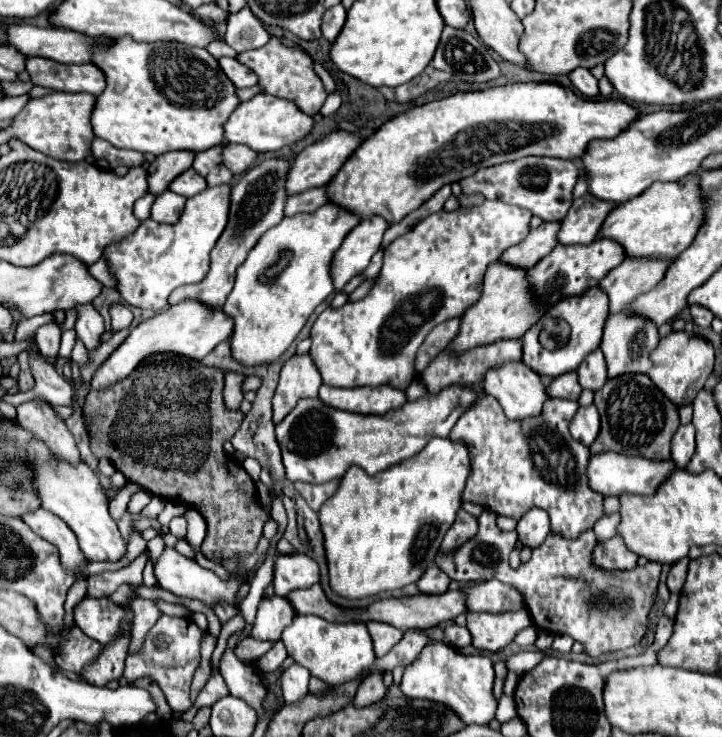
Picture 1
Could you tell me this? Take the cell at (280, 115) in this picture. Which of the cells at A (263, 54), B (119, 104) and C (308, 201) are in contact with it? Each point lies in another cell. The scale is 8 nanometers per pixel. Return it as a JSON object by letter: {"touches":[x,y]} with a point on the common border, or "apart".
{"A":{"touches":[289,100]},"B":{"touches":[227,119]},"C":"apart"}

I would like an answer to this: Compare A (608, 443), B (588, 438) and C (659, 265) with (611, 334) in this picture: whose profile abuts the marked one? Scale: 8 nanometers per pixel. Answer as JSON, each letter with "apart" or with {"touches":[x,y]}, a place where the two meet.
{"A":{"touches":[627,372]},"B":"apart","C":{"touches":[618,312]}}

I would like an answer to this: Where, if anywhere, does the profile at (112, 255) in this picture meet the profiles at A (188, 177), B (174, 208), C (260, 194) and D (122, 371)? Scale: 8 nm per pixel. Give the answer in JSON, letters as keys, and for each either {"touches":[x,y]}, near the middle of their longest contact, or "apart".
{"A":{"touches":[198,192]},"B":{"touches":[174,222]},"C":{"touches":[209,253]},"D":{"touches":[161,309]}}

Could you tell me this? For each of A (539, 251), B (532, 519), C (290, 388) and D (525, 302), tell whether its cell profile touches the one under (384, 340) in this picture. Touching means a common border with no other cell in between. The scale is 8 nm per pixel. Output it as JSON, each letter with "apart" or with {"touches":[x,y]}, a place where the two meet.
{"A":{"touches":[513,244]},"B":"apart","C":{"touches":[316,368]},"D":{"touches":[480,287]}}

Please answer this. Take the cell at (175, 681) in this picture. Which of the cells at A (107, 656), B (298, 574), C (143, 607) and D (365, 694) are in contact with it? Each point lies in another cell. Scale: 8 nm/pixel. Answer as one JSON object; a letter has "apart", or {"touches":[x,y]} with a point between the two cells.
{"A":{"touches":[124,664]},"B":"apart","C":{"touches":[145,636]},"D":"apart"}

